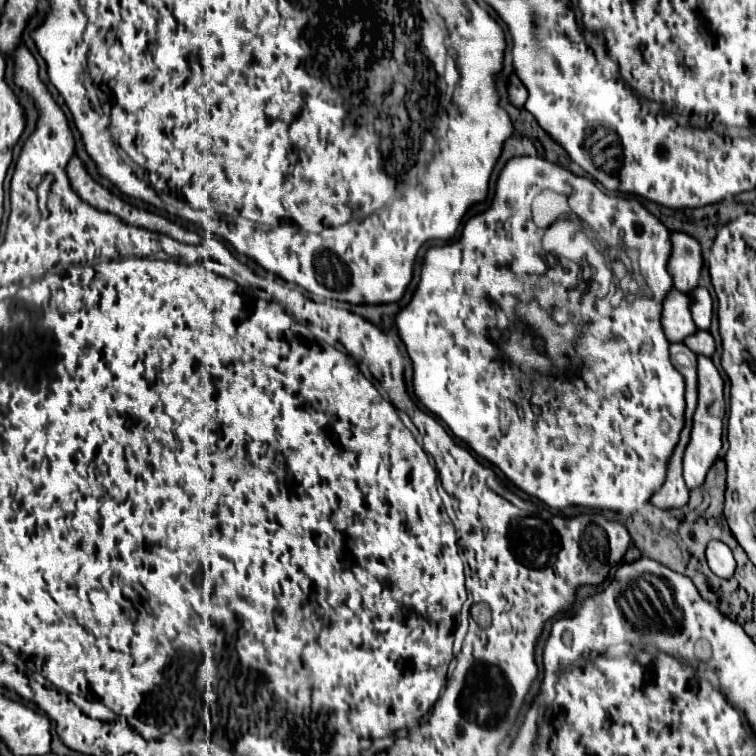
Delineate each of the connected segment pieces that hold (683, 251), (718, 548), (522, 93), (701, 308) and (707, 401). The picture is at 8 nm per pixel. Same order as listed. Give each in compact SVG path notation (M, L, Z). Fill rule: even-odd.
M672 232L672 244L674 250L670 258L670 272L674 276L674 288L690 294L698 286L704 268L702 246L686 232Z
M712 540L706 548L706 558L708 558L708 566L710 570L720 576L720 578L730 578L736 570L736 560L734 554L730 552L730 548L718 540Z
M512 74L512 76L508 78L508 98L510 98L510 102L512 102L516 108L522 108L524 102L526 102L526 98L528 98L526 88L524 88L524 84L520 82L520 78L518 78L516 74Z
M698 286L692 294L692 318L694 324L698 326L698 330L708 330L712 324L712 296L704 286Z
M698 356L698 408L694 414L694 428L690 436L690 444L684 454L684 480L690 490L700 488L706 480L708 470L714 466L718 452L722 448L722 418L724 418L724 380L714 366L714 362L706 356Z

